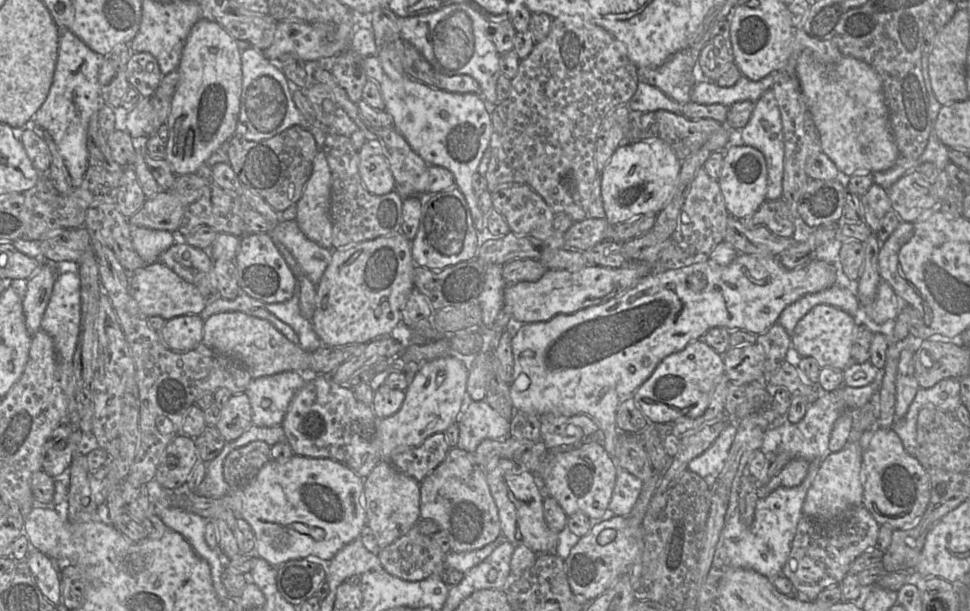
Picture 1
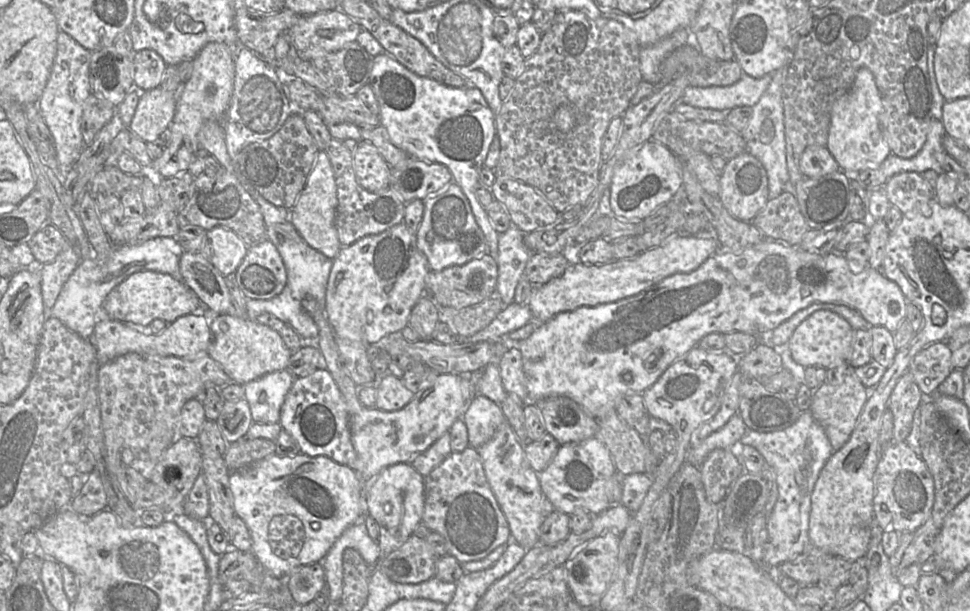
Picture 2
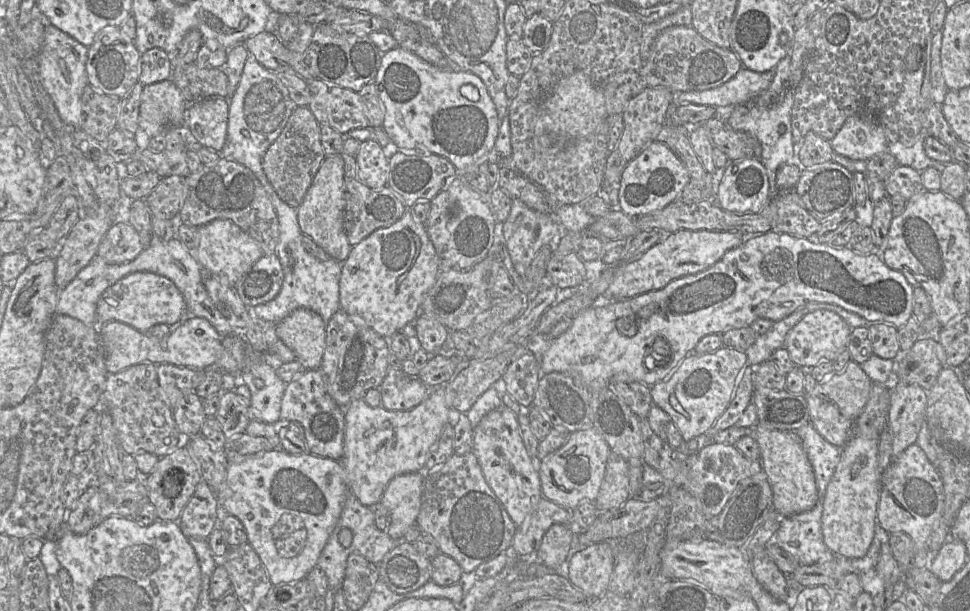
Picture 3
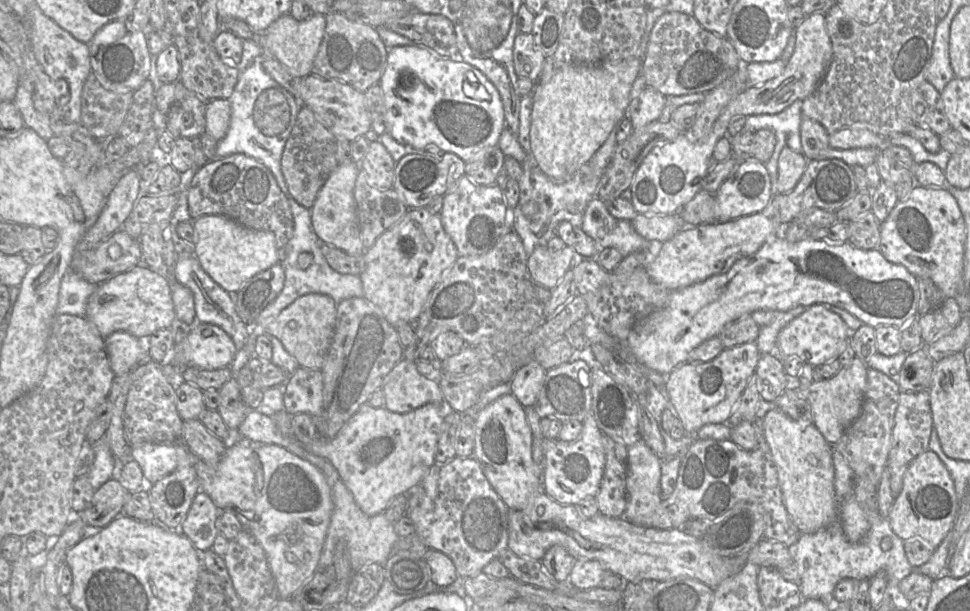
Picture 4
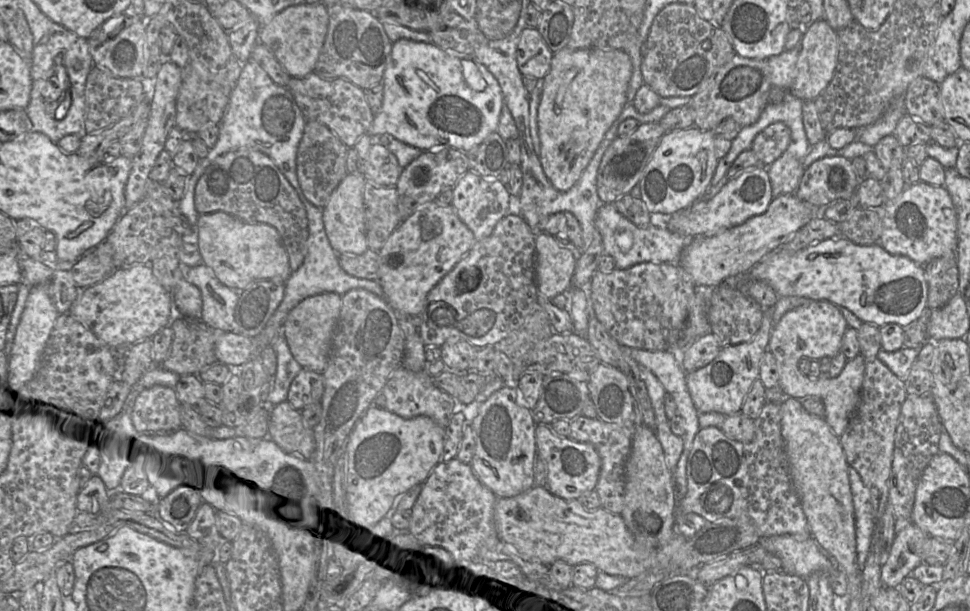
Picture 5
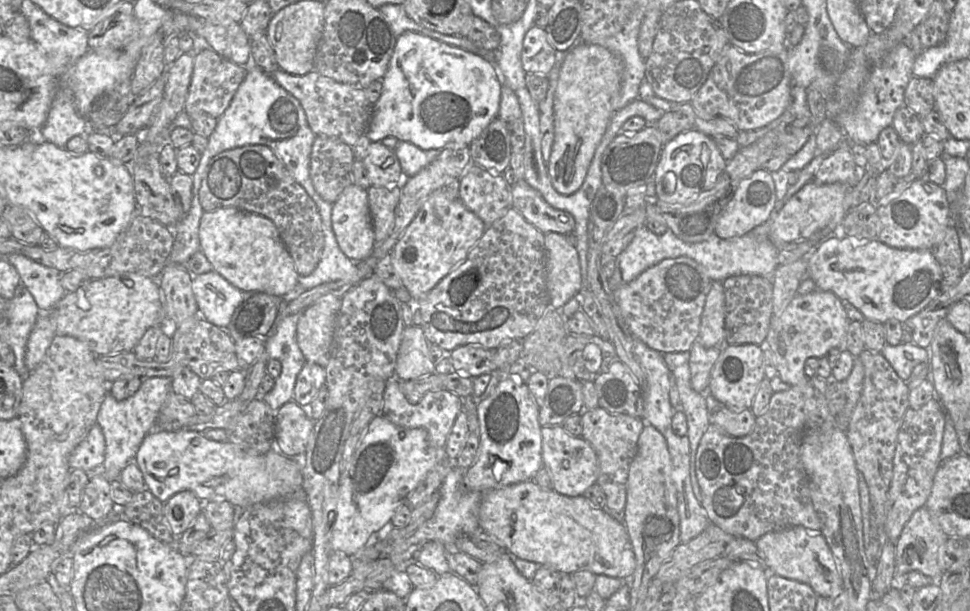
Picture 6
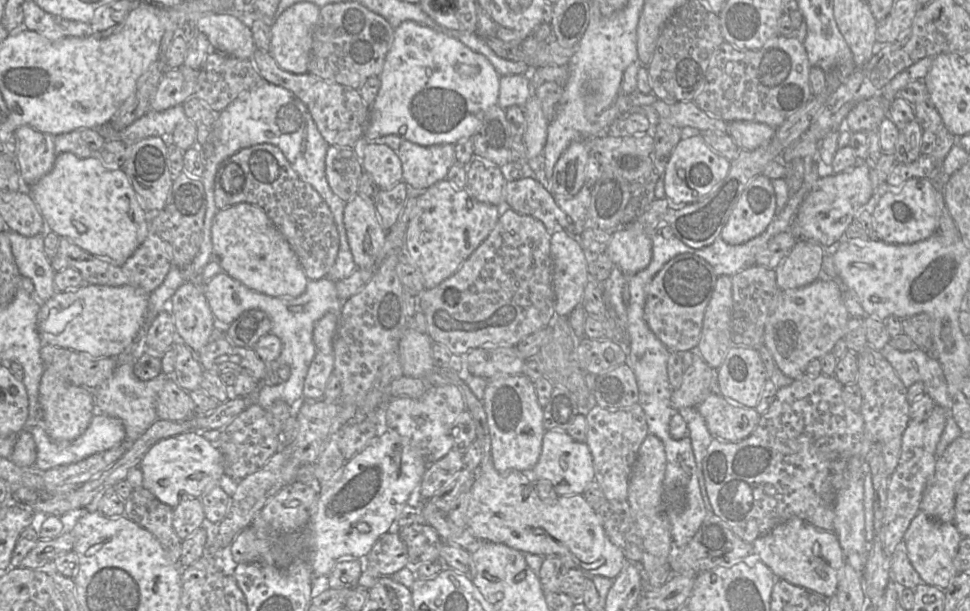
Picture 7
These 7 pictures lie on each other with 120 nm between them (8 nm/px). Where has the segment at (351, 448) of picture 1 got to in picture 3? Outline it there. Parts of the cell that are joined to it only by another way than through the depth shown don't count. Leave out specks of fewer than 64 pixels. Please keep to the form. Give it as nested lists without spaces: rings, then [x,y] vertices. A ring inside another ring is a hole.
[[[320,369],[306,370],[286,385],[281,405],[281,420],[299,422],[305,432],[309,452],[340,461],[344,453],[344,409],[330,397]]]

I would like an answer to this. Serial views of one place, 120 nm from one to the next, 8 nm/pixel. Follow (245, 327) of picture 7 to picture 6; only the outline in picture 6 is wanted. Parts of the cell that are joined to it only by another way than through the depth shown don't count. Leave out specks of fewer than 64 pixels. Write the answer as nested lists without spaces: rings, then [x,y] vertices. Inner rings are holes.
[[[263,292],[252,293],[234,311],[226,329],[236,342],[250,337],[266,338],[276,325],[282,297]]]

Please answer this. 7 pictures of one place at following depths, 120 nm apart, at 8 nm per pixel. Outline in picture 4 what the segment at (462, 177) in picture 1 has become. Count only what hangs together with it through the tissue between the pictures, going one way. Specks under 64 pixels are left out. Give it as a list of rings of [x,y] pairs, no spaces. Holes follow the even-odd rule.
[[[417,45],[396,46],[388,49],[378,84],[383,93],[386,132],[414,150],[435,144],[467,163],[496,146],[506,126],[499,92],[480,70],[460,57],[452,60]]]

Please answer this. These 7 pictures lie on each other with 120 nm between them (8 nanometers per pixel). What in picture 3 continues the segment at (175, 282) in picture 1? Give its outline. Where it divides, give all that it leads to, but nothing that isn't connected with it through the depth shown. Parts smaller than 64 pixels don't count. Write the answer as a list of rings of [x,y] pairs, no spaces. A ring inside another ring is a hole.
[[[145,271],[130,273],[107,288],[99,298],[96,310],[97,328],[118,321],[143,333],[148,333],[157,324],[173,325],[186,317],[187,306],[176,285],[162,275]]]

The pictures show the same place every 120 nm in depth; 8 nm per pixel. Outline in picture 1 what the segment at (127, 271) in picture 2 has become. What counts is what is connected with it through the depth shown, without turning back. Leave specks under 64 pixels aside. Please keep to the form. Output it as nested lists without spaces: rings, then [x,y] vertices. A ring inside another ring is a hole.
[[[129,225],[133,247],[145,264],[159,262],[159,256],[175,241],[172,232]],[[59,273],[41,320],[41,329],[54,341],[59,361],[72,362],[81,325],[78,273]]]

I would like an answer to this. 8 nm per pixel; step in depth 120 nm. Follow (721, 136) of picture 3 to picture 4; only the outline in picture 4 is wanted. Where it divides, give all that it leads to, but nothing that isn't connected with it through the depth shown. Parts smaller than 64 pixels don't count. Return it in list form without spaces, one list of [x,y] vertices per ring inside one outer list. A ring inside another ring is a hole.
[[[769,129],[756,132],[739,131],[730,136],[732,155],[739,160],[755,159],[765,163],[773,153],[775,142],[775,134]]]

